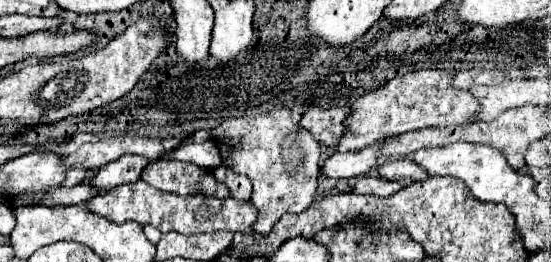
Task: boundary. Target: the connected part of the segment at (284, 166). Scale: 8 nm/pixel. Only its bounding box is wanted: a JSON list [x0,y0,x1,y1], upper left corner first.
[212,110,320,234]

